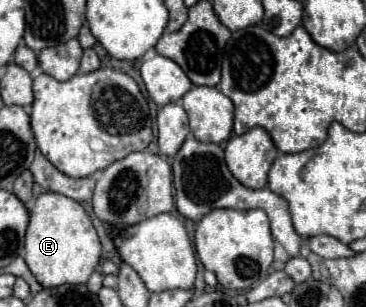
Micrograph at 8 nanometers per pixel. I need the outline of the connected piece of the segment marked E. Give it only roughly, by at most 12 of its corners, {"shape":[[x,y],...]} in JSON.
{"shape":[[43,192],[25,262],[43,288],[85,284],[101,258],[87,210]]}

